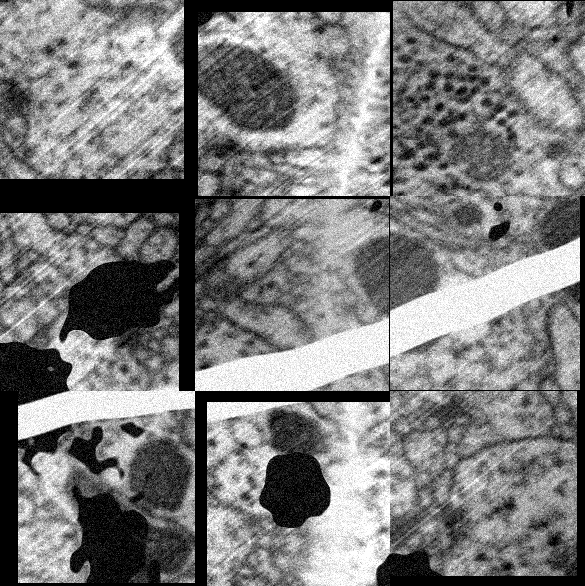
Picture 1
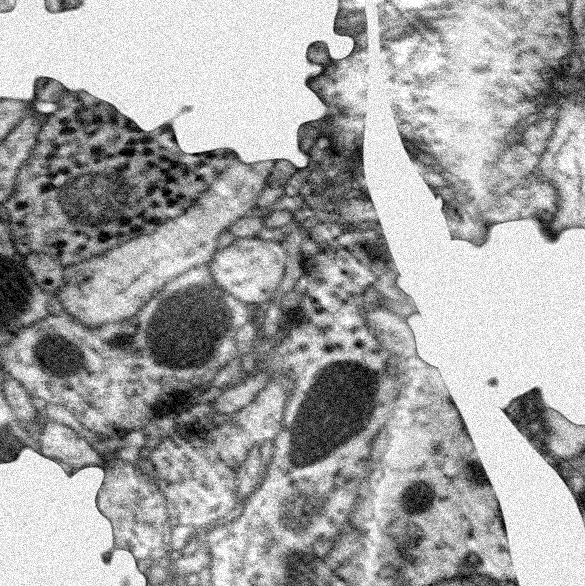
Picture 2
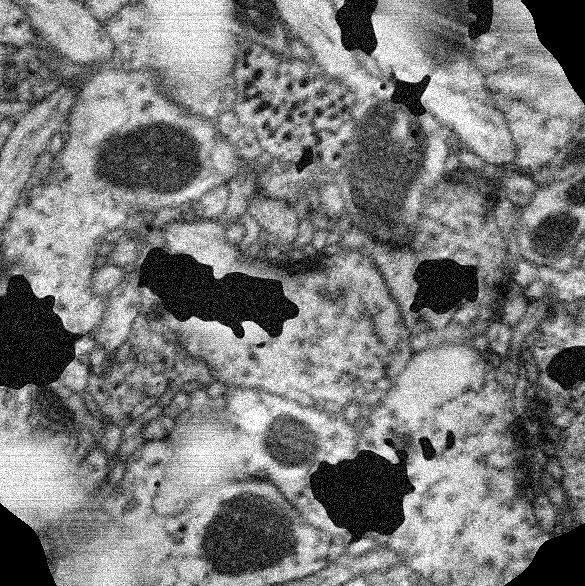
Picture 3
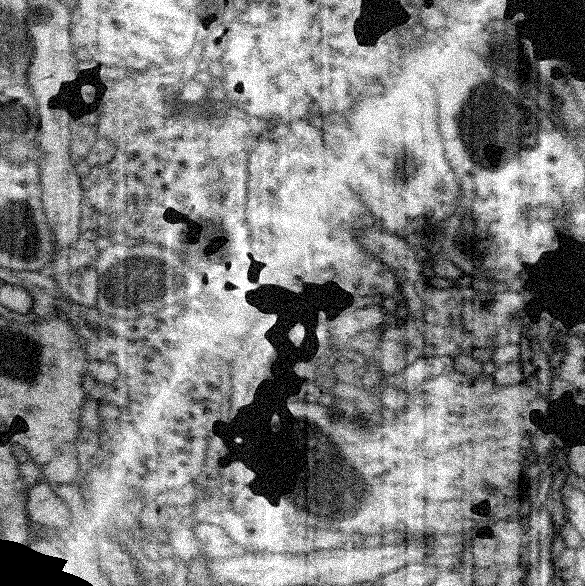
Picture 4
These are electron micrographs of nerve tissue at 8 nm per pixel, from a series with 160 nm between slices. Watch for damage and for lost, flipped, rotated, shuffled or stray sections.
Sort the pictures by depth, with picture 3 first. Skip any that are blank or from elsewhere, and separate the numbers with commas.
3, 4, 1, 2

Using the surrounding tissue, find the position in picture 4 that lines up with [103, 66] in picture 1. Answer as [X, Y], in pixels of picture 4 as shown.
[433, 494]

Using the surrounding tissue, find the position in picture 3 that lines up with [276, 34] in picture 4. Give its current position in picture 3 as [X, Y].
[474, 418]

